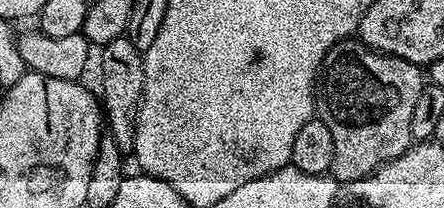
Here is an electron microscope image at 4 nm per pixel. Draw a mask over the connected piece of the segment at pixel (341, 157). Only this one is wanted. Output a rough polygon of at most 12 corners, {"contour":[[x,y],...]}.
{"contour":[[358,39],[328,51],[315,113],[336,182],[411,148],[420,66]]}

